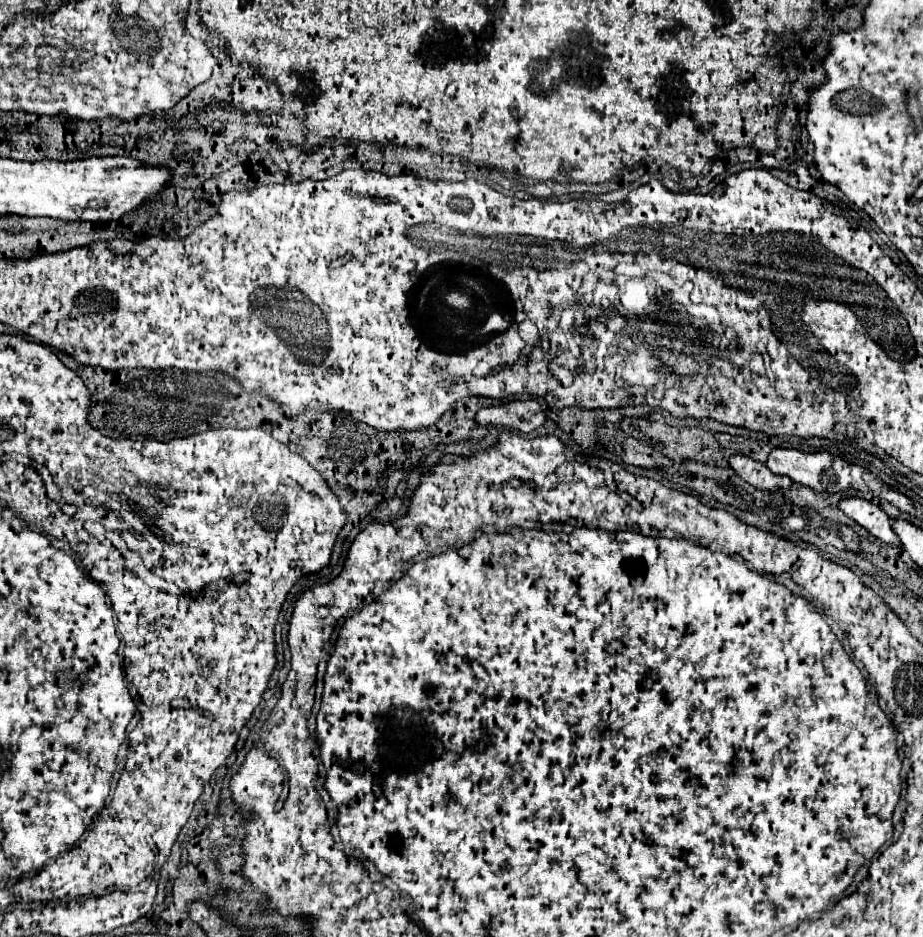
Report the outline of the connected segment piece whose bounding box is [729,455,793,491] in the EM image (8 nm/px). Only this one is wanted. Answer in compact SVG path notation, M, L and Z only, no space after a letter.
M733 455L729 459L729 465L733 467L733 471L745 479L749 485L757 487L757 489L765 489L765 491L775 491L775 489L787 489L793 481L789 477L783 475L775 475L767 469L767 465L747 457L747 455Z

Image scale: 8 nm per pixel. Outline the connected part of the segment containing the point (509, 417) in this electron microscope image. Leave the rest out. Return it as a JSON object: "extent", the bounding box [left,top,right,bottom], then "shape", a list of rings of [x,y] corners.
{"extent":[477,399,547,433],"shape":[[[535,399],[497,403],[483,407],[477,413],[477,421],[483,425],[501,425],[501,427],[517,429],[521,433],[531,433],[533,429],[541,427],[545,419],[547,417]]]}

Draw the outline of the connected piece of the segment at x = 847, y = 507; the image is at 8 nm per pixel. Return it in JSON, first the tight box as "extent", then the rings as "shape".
{"extent":[839,497,899,545],"shape":[[[843,497],[839,503],[839,509],[847,517],[857,521],[861,527],[865,527],[871,535],[881,539],[883,543],[899,545],[899,537],[895,535],[895,531],[891,527],[889,515],[873,501],[867,501],[863,497]]]}

